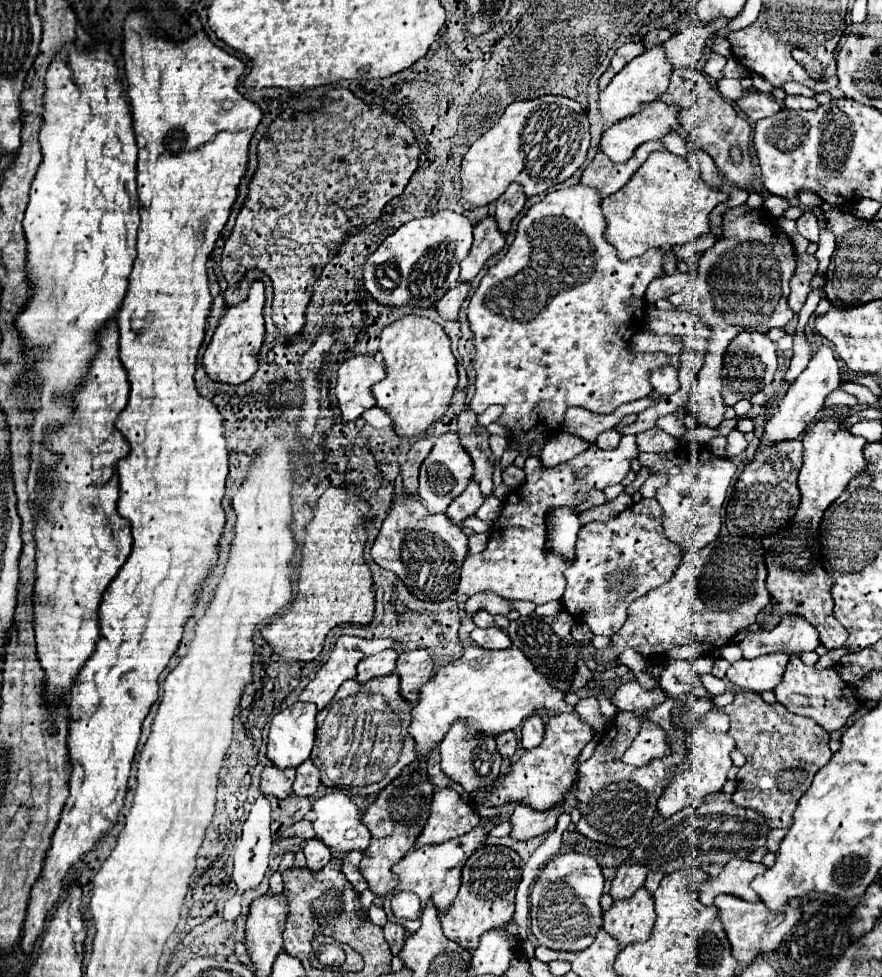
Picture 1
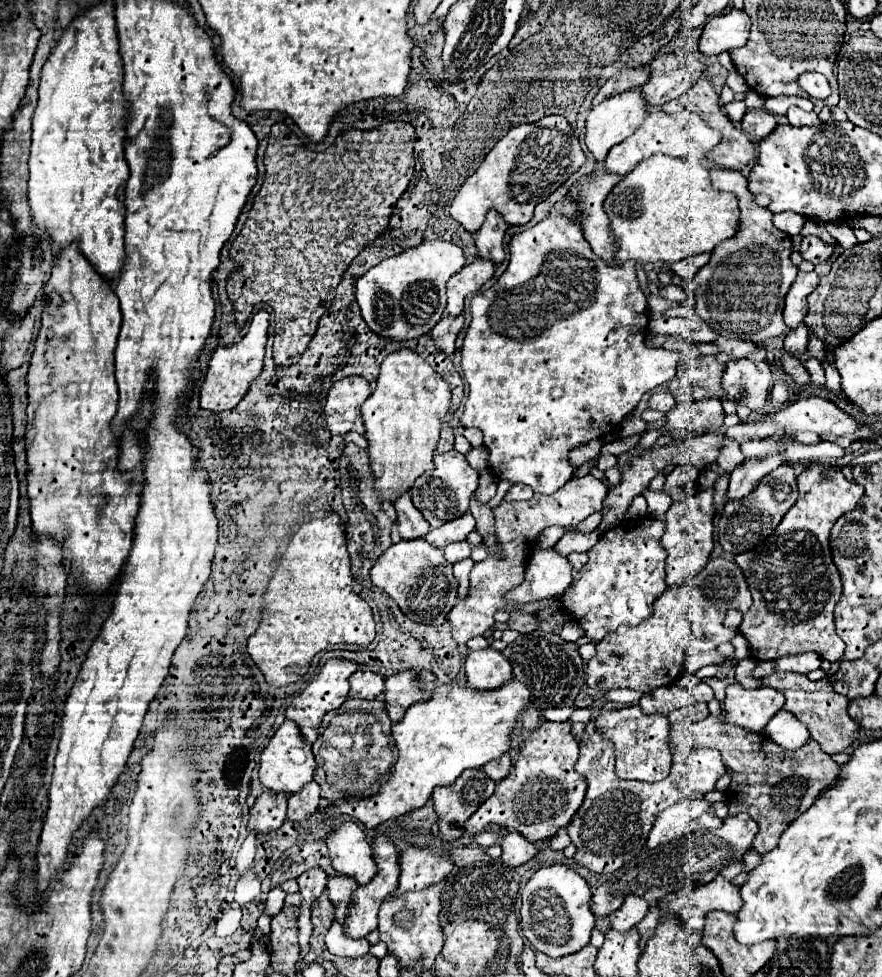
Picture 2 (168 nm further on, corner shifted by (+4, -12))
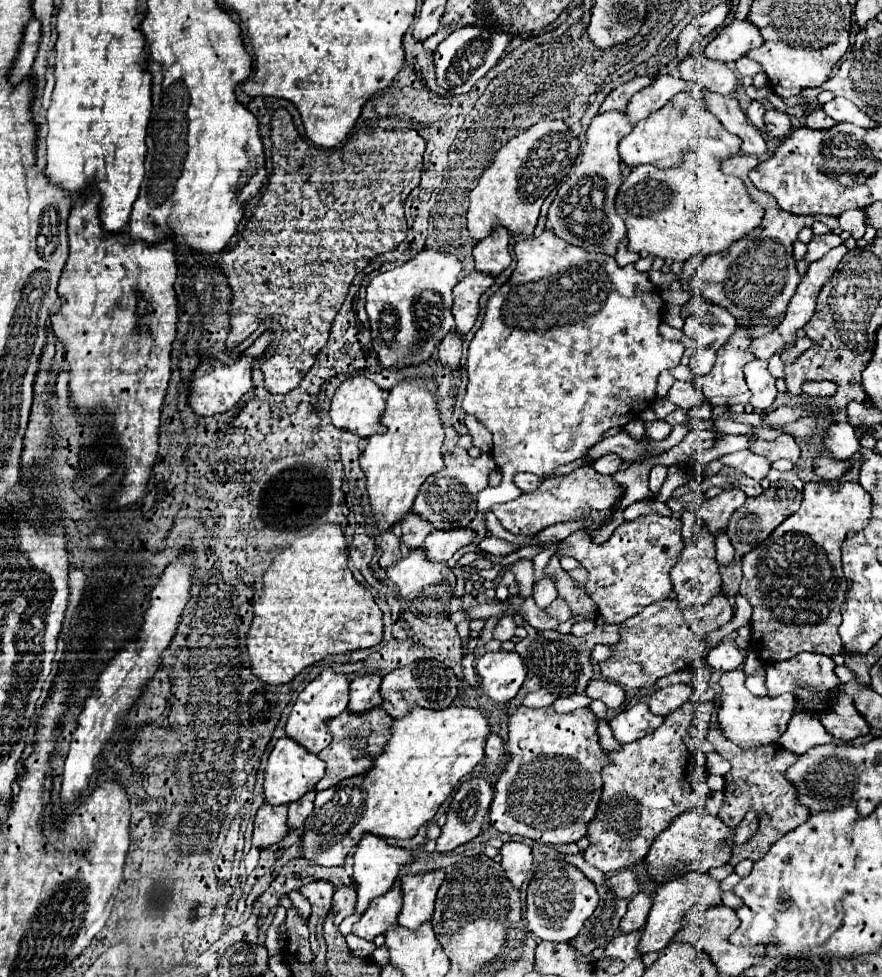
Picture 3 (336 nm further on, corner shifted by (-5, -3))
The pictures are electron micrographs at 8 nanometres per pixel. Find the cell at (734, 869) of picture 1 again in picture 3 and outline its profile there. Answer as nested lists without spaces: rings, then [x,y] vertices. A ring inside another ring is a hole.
[[[685,873],[677,879],[671,879],[659,885],[653,895],[653,907],[639,941],[639,951],[649,953],[649,951],[661,951],[663,947],[667,947],[667,943],[671,943],[679,927],[685,925],[685,915],[693,905],[697,905],[701,911],[707,911],[709,907],[715,907],[715,905],[729,905],[733,909],[739,909],[741,899],[731,891],[727,893],[721,891],[721,883],[707,873]]]

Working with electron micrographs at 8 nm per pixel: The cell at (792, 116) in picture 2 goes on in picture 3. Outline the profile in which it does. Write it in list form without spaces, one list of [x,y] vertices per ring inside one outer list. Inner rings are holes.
[[[813,107],[807,115],[805,115],[805,123],[811,129],[829,129],[835,125],[835,121],[831,117],[825,115],[825,111],[821,107]]]

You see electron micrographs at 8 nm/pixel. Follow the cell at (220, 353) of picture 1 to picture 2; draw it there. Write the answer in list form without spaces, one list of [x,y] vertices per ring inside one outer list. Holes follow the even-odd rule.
[[[262,310],[254,314],[250,322],[250,330],[240,342],[236,342],[230,348],[218,348],[212,354],[206,376],[202,378],[202,386],[200,386],[200,408],[210,412],[224,412],[224,410],[232,410],[244,398],[252,380],[258,378],[262,372],[266,338],[268,338],[268,312]]]

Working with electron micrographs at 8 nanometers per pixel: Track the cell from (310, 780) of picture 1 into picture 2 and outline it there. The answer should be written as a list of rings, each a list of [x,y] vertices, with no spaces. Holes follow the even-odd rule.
[[[310,782],[300,792],[292,794],[288,798],[288,816],[286,818],[292,822],[308,820],[316,812],[318,802],[320,802],[320,786],[316,782]]]

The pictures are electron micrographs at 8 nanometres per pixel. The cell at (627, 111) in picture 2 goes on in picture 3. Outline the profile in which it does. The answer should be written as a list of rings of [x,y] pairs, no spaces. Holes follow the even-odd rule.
[[[611,109],[593,117],[587,129],[587,141],[581,151],[581,161],[569,171],[565,181],[559,185],[557,195],[547,213],[547,227],[551,227],[561,239],[585,247],[587,251],[603,251],[615,255],[617,243],[625,237],[625,223],[615,213],[615,193],[621,185],[619,169],[619,141],[633,129],[627,111]]]

